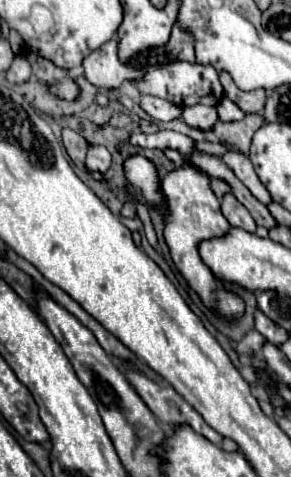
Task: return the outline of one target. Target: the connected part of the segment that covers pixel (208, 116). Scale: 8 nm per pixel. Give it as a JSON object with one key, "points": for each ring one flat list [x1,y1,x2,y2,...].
{"points":[[193,105,193,107,185,107,181,121,187,123,189,127,201,129,201,131,211,131,213,125,219,121,217,117,217,109,215,107,205,107,205,105]]}

